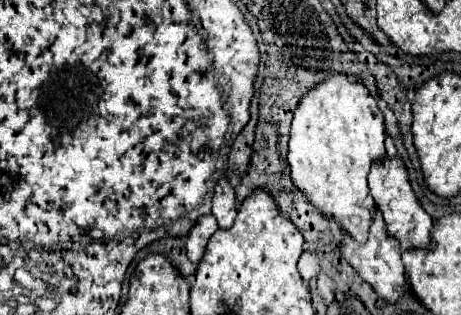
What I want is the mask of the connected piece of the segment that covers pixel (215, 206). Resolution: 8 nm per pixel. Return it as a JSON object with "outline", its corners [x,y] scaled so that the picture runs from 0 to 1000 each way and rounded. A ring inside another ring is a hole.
{"outline":[[[482,559],[469,578],[464,635],[460,635],[460,679],[469,686],[477,724],[499,724],[508,711],[508,692],[512,692],[512,629],[508,629],[508,603],[495,584],[490,559]]]}

